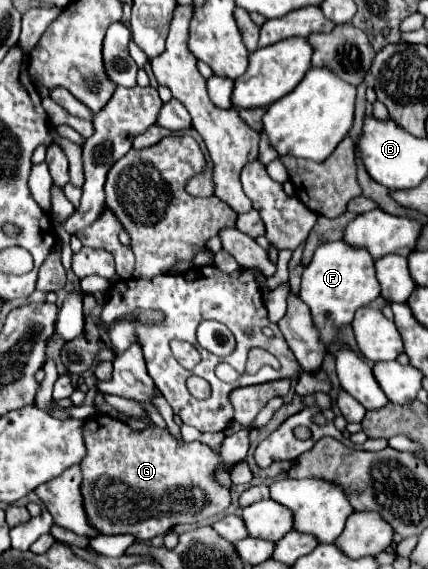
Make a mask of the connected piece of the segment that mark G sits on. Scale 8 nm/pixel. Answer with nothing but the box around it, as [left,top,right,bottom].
[80,416,248,540]

